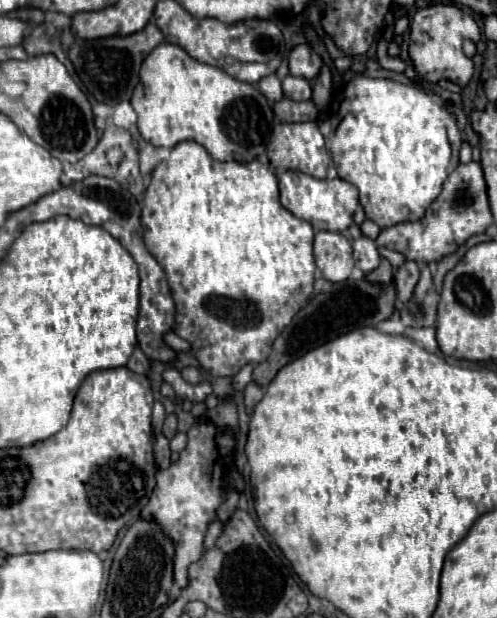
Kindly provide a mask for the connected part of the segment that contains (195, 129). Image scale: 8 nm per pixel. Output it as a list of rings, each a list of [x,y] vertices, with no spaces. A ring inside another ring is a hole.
[[[163,42],[159,44],[147,60],[141,64],[139,84],[131,96],[131,104],[137,112],[137,126],[141,136],[151,142],[153,146],[167,146],[173,148],[183,140],[195,140],[201,144],[215,160],[237,160],[237,162],[251,162],[265,152],[267,134],[271,136],[273,128],[273,110],[271,102],[259,92],[255,84],[239,82],[237,78],[229,76],[221,68],[201,64],[187,56],[183,48],[177,44]]]

